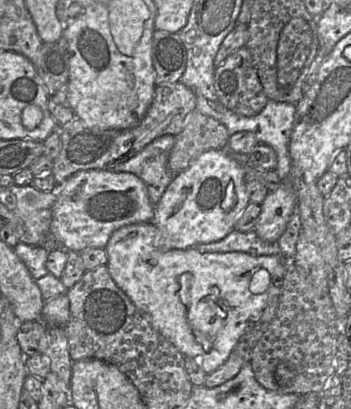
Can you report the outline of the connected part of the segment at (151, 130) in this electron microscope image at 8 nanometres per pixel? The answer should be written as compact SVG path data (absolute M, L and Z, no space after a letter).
M178 81L156 86L154 99L146 115L139 124L132 128L121 130L91 128L86 126L80 119L74 118L59 130L60 151L53 161L51 170L56 186L61 186L79 171L113 169L136 155L146 145L162 135L176 136L183 129L186 117L195 109L196 96L194 92Z

